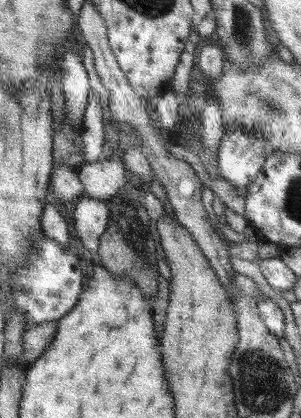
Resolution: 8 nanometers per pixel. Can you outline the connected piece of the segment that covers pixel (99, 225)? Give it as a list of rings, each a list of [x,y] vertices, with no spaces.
[[[84,195],[73,208],[74,227],[85,249],[98,251],[101,234],[109,225],[109,206],[105,200]]]

